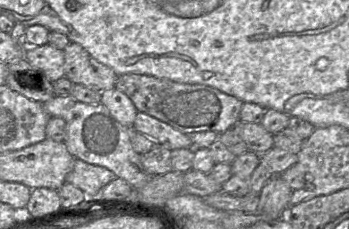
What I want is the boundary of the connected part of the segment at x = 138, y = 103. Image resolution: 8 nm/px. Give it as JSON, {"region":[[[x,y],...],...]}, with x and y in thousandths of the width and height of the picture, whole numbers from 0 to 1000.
{"region":[[[370,319],[341,332],[327,384],[367,419],[393,485],[430,502],[533,590],[587,572],[636,585],[688,528],[696,445],[593,371],[513,362]]]}

